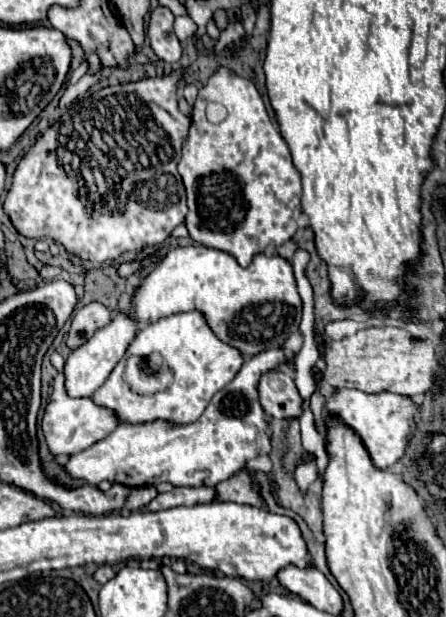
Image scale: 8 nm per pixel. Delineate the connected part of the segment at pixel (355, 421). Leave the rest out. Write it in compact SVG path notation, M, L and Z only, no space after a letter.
M335 389L331 395L327 395L325 411L331 415L339 415L343 423L347 423L359 433L363 445L367 447L373 463L379 469L391 467L405 455L405 447L409 443L411 431L415 429L415 417L417 417L417 405L411 397L395 395L389 391L371 395L359 389Z

